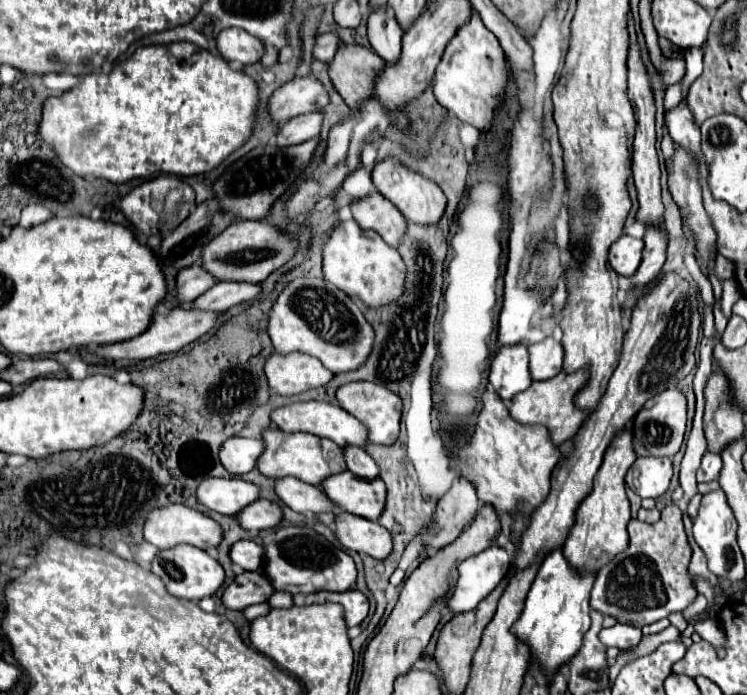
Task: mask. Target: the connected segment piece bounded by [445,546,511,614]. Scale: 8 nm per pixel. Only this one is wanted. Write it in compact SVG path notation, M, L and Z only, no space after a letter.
M491 546L475 556L469 556L459 564L459 578L453 594L445 600L445 606L453 614L471 612L477 604L489 596L499 582L507 576L511 556L499 546Z

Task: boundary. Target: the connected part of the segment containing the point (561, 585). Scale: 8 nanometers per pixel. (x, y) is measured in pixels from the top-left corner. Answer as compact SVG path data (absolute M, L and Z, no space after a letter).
M561 548L551 550L537 572L537 578L527 594L525 608L519 620L513 624L513 632L517 634L517 638L527 642L527 646L531 648L531 656L539 660L549 676L557 672L567 660L571 660L573 654L577 654L577 650L581 648L585 630L589 630L591 624L589 594L593 582L595 574L573 568L563 556Z

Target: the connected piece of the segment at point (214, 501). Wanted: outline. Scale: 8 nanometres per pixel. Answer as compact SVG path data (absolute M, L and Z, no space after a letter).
M207 478L197 488L197 502L205 508L235 516L259 498L259 488L241 478Z

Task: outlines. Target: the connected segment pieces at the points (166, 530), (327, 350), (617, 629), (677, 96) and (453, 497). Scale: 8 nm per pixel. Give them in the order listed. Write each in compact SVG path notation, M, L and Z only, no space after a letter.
M167 504L163 508L155 508L147 514L147 520L145 520L145 526L143 526L143 534L145 534L145 540L151 542L153 546L157 546L159 550L165 550L165 548L173 548L181 542L185 544L191 544L191 546L197 546L197 548L217 548L219 542L221 542L221 526L211 520L209 516L197 512L197 510L191 510L183 504Z
M307 276L291 280L279 292L279 296L275 298L275 302L267 314L267 334L279 354L289 354L295 350L307 352L307 354L319 358L321 364L325 368L329 368L333 374L355 370L357 366L363 366L365 358L369 356L369 350L373 346L373 328L365 320L355 298L351 298L343 290L335 288L333 284L325 282L323 278L307 278Z
M615 624L611 628L603 628L599 632L599 640L605 646L615 646L619 650L635 648L641 642L641 630L635 626L625 626L625 624Z
M677 82L677 84L673 84L673 86L669 86L669 88L665 90L665 110L669 110L669 108L677 106L681 100L683 100L681 82Z
M457 478L449 492L439 500L433 520L415 536L421 544L421 556L429 556L431 550L441 550L451 544L473 520L477 504L479 498L473 484L465 478Z

